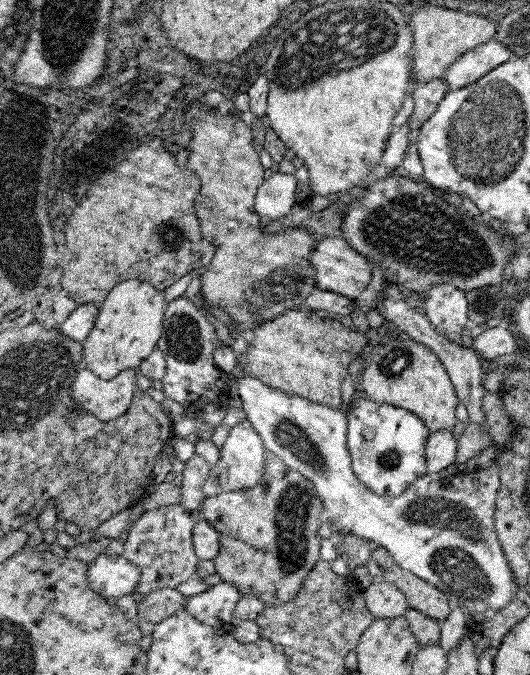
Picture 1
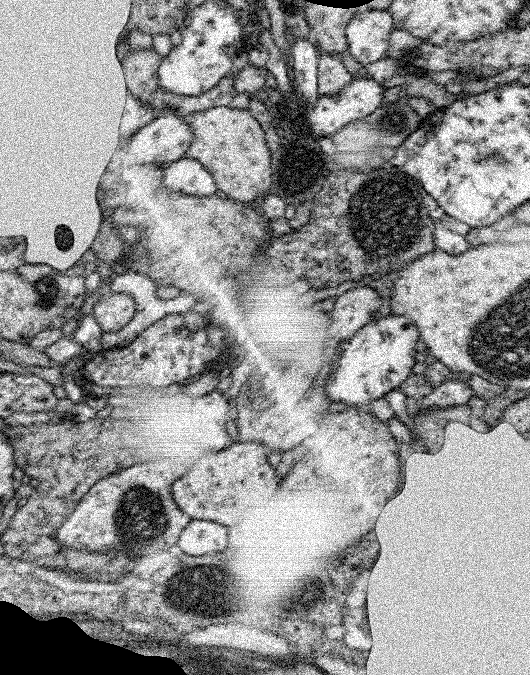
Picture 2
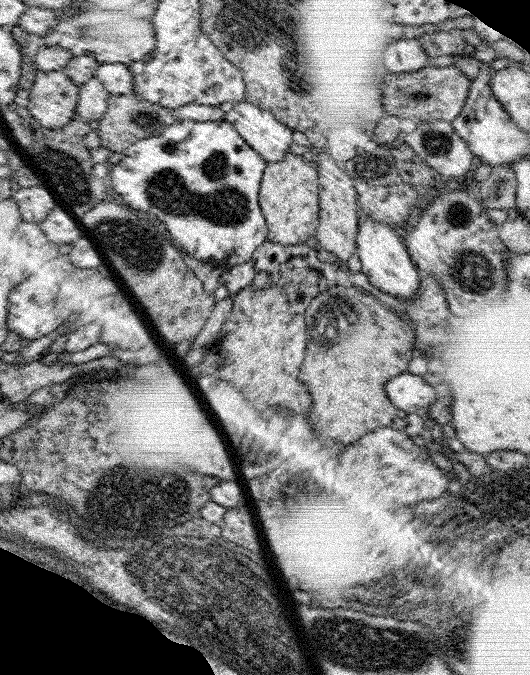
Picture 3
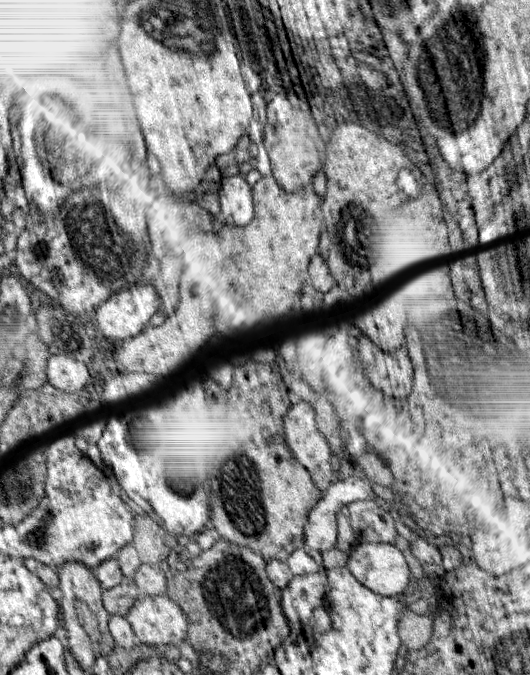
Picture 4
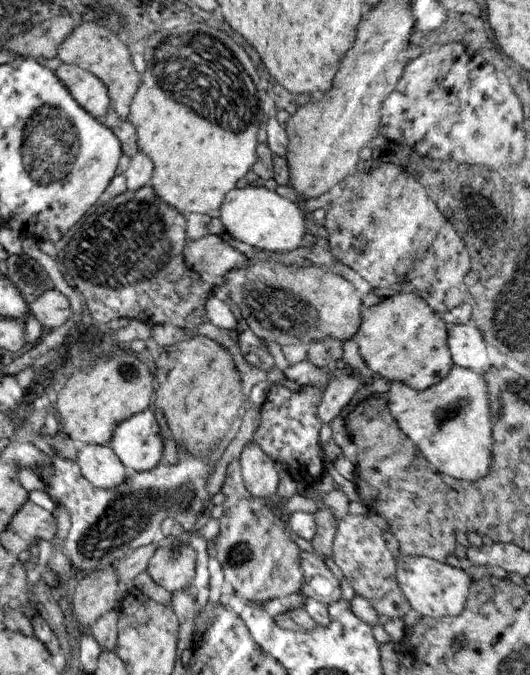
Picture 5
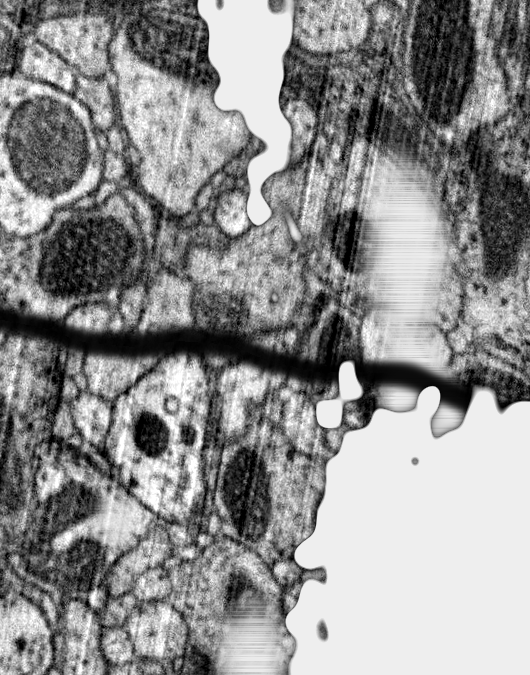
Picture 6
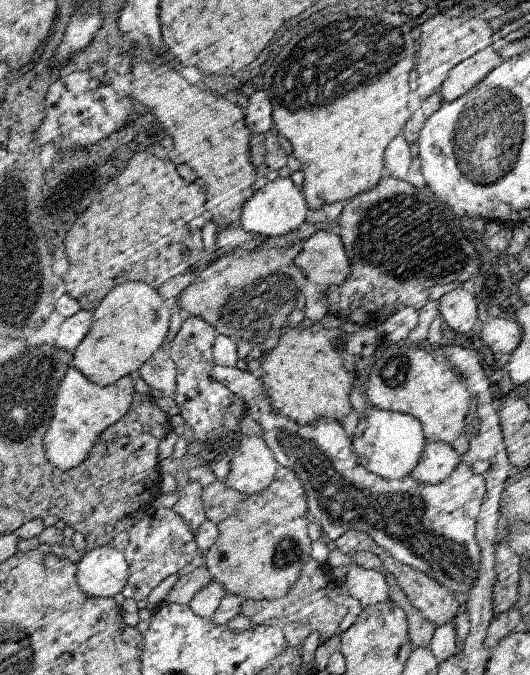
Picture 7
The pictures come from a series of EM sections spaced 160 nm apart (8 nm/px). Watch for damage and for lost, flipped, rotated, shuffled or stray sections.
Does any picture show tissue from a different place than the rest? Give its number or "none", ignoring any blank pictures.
none

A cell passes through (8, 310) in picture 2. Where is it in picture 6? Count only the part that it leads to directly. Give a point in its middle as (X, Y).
(267, 496)

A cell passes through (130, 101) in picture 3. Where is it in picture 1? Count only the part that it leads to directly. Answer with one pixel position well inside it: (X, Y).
(426, 600)

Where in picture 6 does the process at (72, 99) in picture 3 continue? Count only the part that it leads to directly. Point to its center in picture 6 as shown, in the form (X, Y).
(159, 632)

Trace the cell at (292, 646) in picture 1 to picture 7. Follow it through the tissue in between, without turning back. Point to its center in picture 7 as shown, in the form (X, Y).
(307, 604)

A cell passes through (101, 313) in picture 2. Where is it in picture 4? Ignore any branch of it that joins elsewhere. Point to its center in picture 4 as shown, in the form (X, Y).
(311, 448)

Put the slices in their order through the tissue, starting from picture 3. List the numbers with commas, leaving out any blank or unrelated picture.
3, 4, 6, 1, 7, 5, 2

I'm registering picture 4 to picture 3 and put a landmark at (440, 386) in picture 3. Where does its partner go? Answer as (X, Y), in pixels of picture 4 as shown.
(212, 164)

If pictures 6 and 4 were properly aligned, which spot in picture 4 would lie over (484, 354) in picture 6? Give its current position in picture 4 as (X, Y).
(471, 300)

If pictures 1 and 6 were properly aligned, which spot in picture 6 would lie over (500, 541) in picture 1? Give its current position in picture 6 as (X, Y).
(36, 523)

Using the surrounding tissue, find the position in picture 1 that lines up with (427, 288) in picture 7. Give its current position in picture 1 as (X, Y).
(428, 291)

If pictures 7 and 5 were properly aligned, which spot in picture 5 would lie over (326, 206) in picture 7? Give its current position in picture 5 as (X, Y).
(203, 208)

